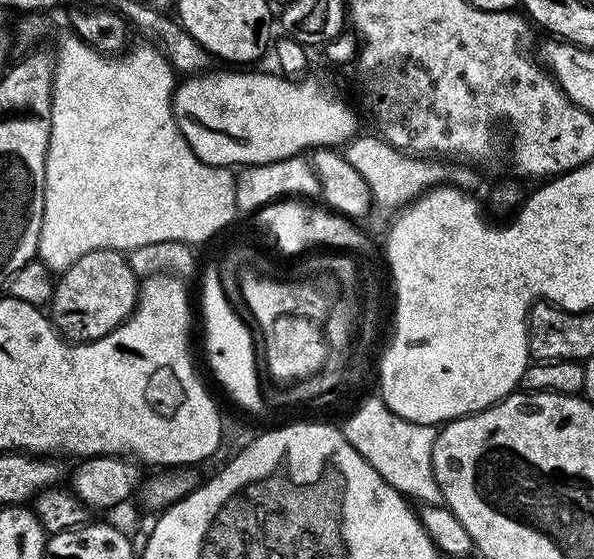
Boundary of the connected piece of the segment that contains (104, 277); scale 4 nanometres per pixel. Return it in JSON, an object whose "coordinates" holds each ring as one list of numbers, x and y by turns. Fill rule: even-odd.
{"coordinates":[[112,248,88,252,74,266,59,273,50,301,50,319,66,340,87,342,97,340,123,324,136,309,141,281,136,280,129,257]]}

